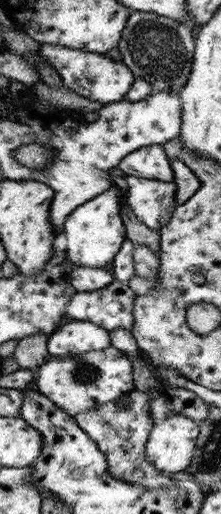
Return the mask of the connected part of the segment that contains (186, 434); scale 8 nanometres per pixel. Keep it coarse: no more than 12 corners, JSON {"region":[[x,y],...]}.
{"region":[[174,414],[155,424],[146,458],[160,475],[186,471],[199,424]]}

